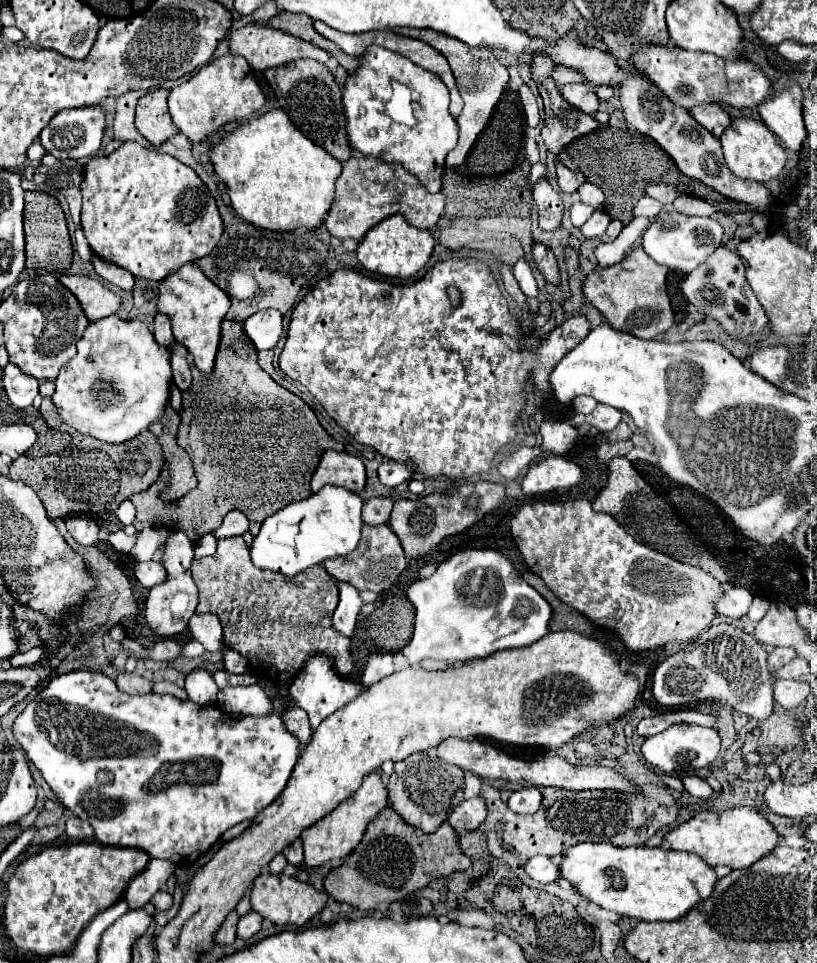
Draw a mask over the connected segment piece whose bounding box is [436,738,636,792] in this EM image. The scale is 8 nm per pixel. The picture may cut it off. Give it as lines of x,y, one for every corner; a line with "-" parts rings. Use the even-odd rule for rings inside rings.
446,738
438,744
436,748
436,756
440,756
440,760
446,760
462,770
470,770
474,774
478,774
480,778
504,778
508,782
526,782
532,786
554,786
554,788
568,788
568,790
622,790
622,792
636,792
636,784
626,780
624,776
620,776
618,772
614,772
614,768
608,766
572,766
568,764
564,758
542,758
542,760
534,760
534,762
524,762
520,758
508,756
502,750
480,742
480,740
460,740
460,738

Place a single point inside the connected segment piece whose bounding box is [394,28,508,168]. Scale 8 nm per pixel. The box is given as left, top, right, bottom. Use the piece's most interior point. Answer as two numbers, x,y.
481,79

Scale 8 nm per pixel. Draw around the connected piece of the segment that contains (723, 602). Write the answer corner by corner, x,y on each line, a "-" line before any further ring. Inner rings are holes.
726,586
722,598
716,602
716,614
728,616
728,618
742,618
748,614
752,600
754,600
754,596
746,588

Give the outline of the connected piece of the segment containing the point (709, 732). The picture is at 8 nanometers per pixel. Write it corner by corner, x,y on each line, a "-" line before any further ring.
680,724
680,726
670,726
668,730
648,736
646,742
642,744
642,756
644,760
652,766
658,768
666,774
670,772
688,772
688,770
700,770
706,768
714,762
720,750
720,736
714,728
704,728
696,724

